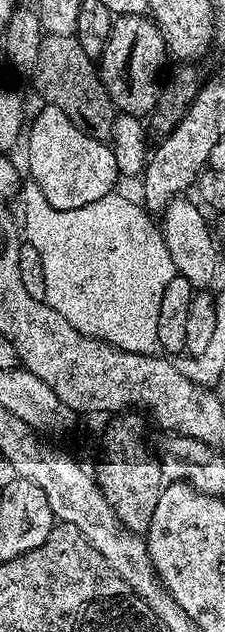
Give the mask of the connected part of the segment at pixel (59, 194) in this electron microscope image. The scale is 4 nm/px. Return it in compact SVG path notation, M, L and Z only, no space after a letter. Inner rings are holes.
M45 104L37 115L32 115L27 126L27 138L29 134L29 174L33 177L33 186L43 192L47 204L51 204L57 210L76 210L78 206L84 206L90 202L96 204L103 196L109 194L119 181L119 173L114 151L105 147L100 137L81 130L59 108Z

